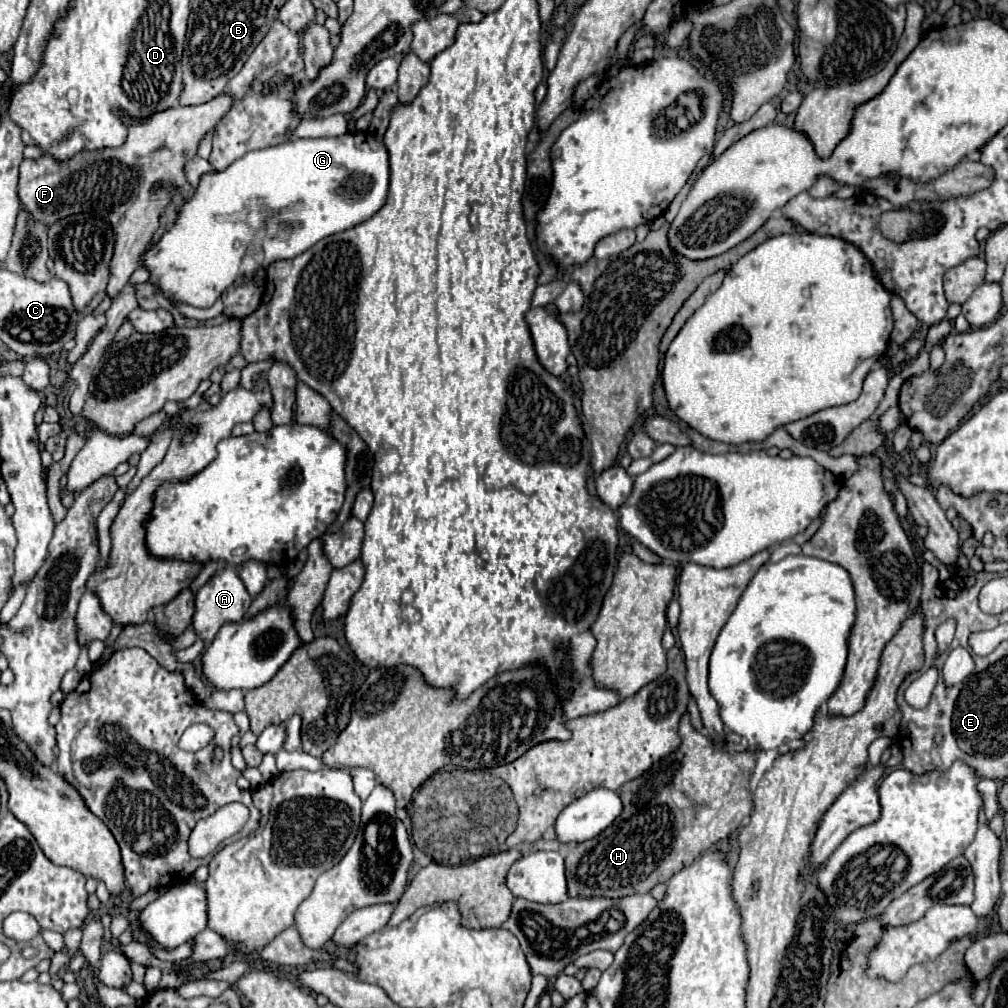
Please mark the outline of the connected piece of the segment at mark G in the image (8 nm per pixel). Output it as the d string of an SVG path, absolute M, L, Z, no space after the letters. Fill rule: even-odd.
M354 132L354 134L344 134L344 136L338 136L338 138L308 138L308 140L304 140L304 138L292 138L292 140L284 142L284 144L278 144L278 146L270 146L270 148L262 148L262 150L248 152L248 154L244 154L240 160L236 160L234 164L230 164L226 170L222 170L222 172L210 172L210 174L204 174L204 176L200 178L200 184L198 184L198 188L194 190L194 194L180 206L178 218L176 218L176 222L172 224L172 228L162 236L162 240L160 240L154 248L148 248L148 252L144 254L144 266L152 272L150 282L156 284L156 286L162 290L162 294L164 294L166 298L174 298L174 300L178 300L178 302L186 302L186 304L192 304L192 306L208 308L208 306L212 306L212 304L222 296L222 292L224 292L226 288L230 288L230 286L234 284L236 278L240 278L240 276L244 276L244 274L250 274L250 272L254 272L254 270L258 270L258 268L266 268L266 266L270 266L270 262L274 262L274 260L280 260L280 258L294 258L296 254L302 254L304 250L308 250L310 246L314 246L318 240L322 240L322 238L326 238L326 236L332 236L332 234L336 234L336 232L344 232L344 230L348 230L348 228L354 228L356 224L368 220L372 214L376 214L376 212L380 210L380 206L384 206L386 194L388 194L388 180L390 180L388 150L386 150L386 146L384 146L380 140L376 140L376 136L370 134L370 132ZM298 202L304 202L304 204L310 204L310 206L314 204L316 208L320 208L320 216L318 216L320 222L316 224L316 228L310 228L308 234L304 232L304 238L302 238L302 240L300 240L300 234L290 234L290 238L282 238L282 240L276 236L276 240L274 240L274 232L268 232L268 220L270 220L272 216L276 216L276 214L282 214L288 206L298 204ZM264 234L270 234L270 240L274 240L274 242L272 242L272 244L264 244L264 242L262 242L262 236L264 236ZM246 240L256 240L256 256L254 256L254 248L252 248Z

